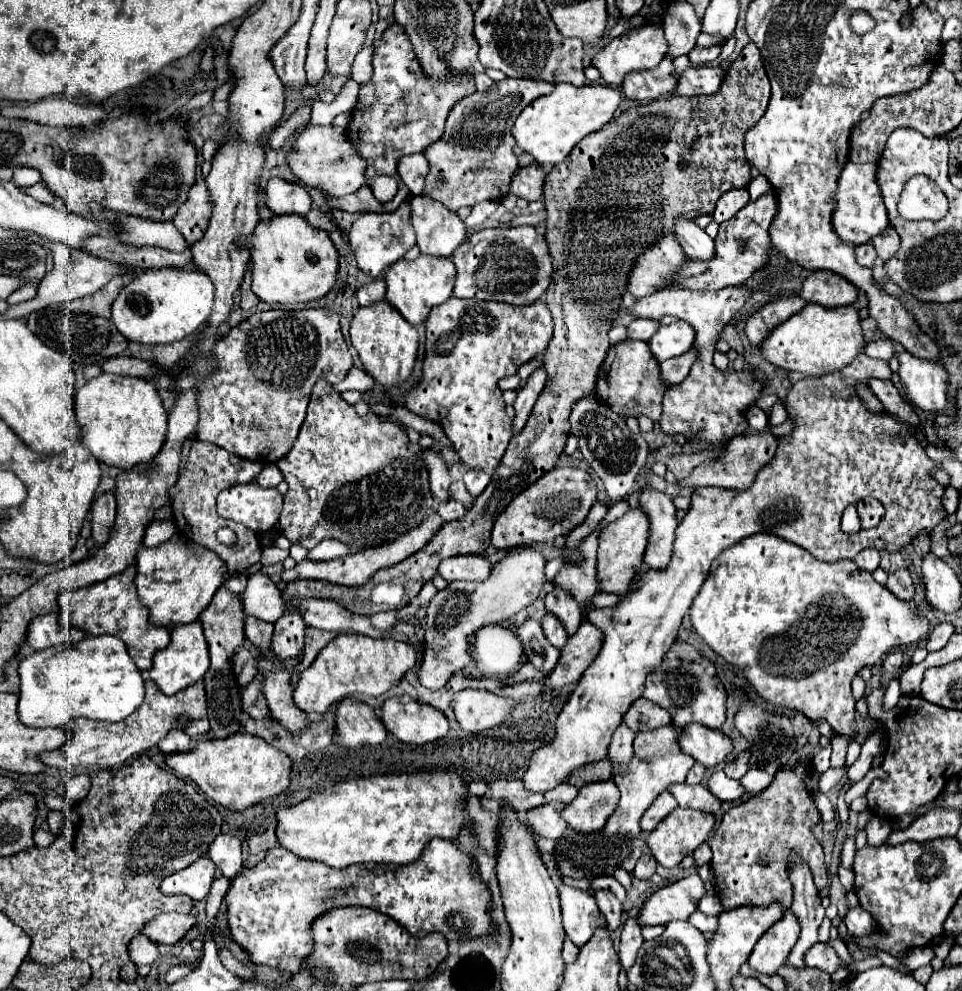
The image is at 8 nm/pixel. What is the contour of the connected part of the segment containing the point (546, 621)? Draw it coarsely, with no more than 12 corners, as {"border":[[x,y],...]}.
{"border":[[553,613],[541,623],[545,637],[557,649],[569,639],[565,627]]}

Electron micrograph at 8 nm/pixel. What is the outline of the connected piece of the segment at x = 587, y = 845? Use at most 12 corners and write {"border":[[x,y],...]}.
{"border":[[673,725],[637,733],[603,831],[567,833],[553,861],[591,881],[631,873],[645,809],[695,763]]}

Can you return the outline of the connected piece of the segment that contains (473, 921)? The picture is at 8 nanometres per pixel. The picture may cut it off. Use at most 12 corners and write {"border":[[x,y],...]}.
{"border":[[451,841],[333,869],[273,847],[225,897],[253,963],[301,971],[313,919],[369,907],[411,935],[493,933]]}

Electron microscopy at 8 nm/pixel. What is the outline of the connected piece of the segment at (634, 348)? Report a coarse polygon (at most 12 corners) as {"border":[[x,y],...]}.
{"border":[[649,345],[609,349],[597,395],[619,415],[661,417]]}

